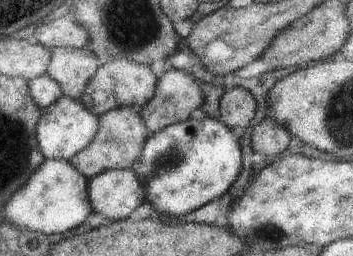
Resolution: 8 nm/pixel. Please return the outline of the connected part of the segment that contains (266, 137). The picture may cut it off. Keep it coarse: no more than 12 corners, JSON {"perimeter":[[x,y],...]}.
{"perimeter":[[266,116],[249,136],[250,148],[277,158],[288,148],[285,129]]}

